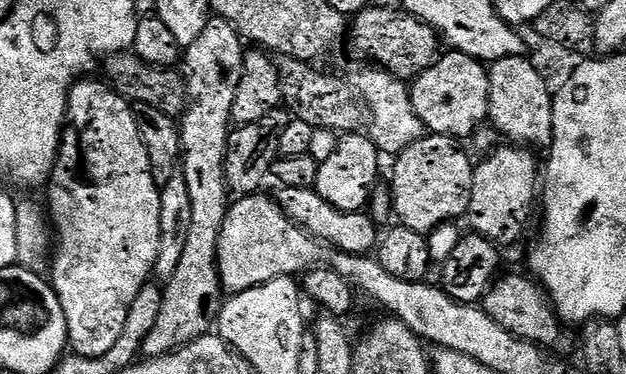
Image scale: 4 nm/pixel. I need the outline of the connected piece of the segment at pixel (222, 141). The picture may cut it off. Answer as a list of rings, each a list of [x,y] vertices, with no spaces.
[[[210,18],[207,26],[203,26],[203,34],[199,34],[199,38],[195,38],[195,42],[191,42],[191,46],[184,49],[183,65],[185,64],[185,72],[189,75],[189,109],[186,110],[185,117],[183,112],[179,120],[183,157],[179,168],[187,182],[187,191],[191,193],[191,230],[187,230],[187,246],[183,246],[183,254],[179,257],[179,266],[175,266],[175,274],[171,274],[171,278],[164,281],[163,307],[159,310],[159,319],[151,334],[147,334],[147,342],[143,342],[142,357],[165,356],[195,342],[200,336],[210,335],[211,329],[217,323],[217,316],[221,313],[223,289],[217,269],[217,247],[231,203],[229,187],[225,181],[225,159],[235,94],[239,90],[239,78],[243,78],[245,53],[241,35],[220,18]]]

